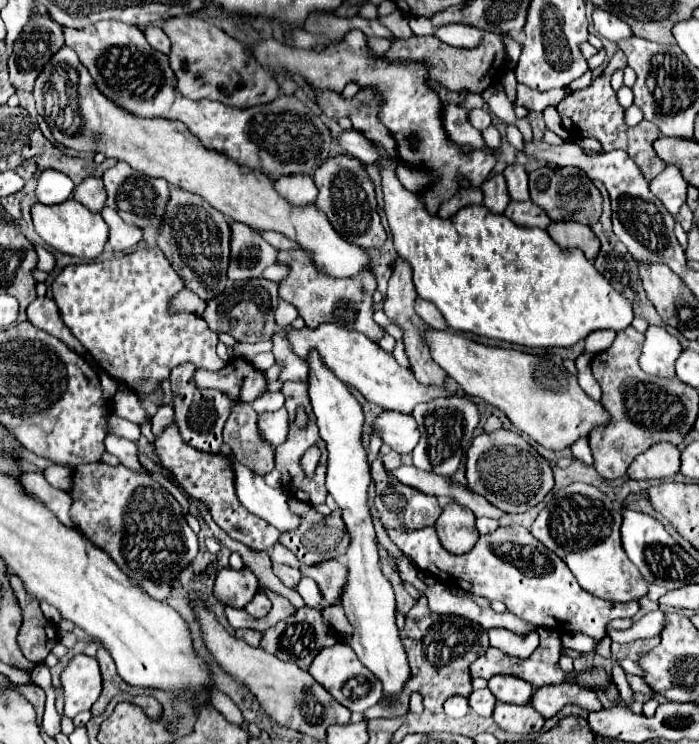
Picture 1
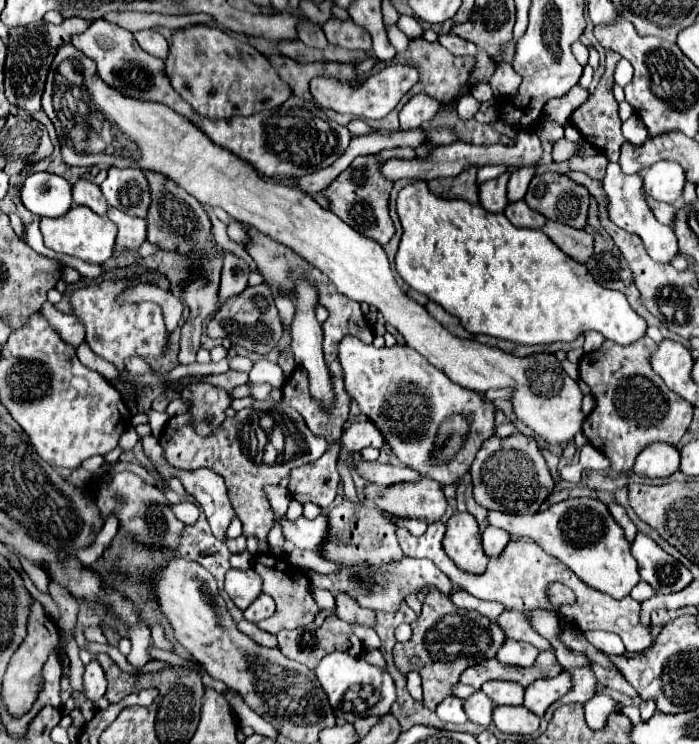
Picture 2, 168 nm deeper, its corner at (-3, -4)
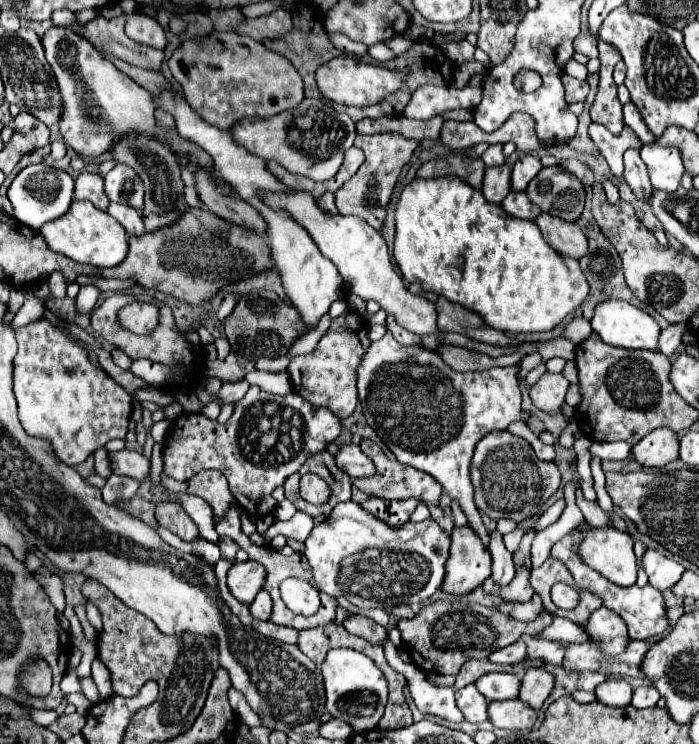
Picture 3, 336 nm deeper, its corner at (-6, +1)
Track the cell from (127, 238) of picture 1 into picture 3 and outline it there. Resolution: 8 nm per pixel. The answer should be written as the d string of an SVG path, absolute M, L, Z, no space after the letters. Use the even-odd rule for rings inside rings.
M111 202L111 204L109 204L109 214L127 230L127 234L137 234L137 236L141 236L141 234L145 232L143 220L141 220L139 212L133 210L131 206Z

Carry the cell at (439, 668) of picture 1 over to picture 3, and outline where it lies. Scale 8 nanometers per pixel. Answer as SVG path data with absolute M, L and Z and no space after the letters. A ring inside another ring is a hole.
M459 600L459 602L435 602L423 606L413 620L399 620L397 628L403 638L405 650L413 662L427 674L457 674L469 658L489 658L497 648L505 648L521 638L521 634L539 634L549 626L551 614L541 612L532 622L519 622L499 610Z

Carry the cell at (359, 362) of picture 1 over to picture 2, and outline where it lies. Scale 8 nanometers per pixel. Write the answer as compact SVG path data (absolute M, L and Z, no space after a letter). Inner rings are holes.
M346 335L338 345L338 361L344 373L346 393L356 399L360 411L376 423L396 457L406 467L412 467L442 485L458 481L470 469L480 445L494 435L494 405L482 401L480 393L468 391L450 381L440 369L430 365L410 347L396 345L392 349L376 349L374 345L364 345L354 335ZM452 413L464 413L470 417L470 435L450 463L436 465L430 461L434 435L438 425Z

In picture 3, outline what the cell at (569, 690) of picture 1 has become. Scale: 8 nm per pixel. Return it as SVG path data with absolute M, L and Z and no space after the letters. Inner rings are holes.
M527 668L521 678L519 700L529 704L533 710L539 710L553 690L553 680L553 674L549 674L545 668Z

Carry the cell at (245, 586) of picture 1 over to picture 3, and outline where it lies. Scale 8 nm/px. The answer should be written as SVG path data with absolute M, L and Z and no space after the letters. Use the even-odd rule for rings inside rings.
M235 562L227 572L227 586L231 594L243 604L251 604L265 584L265 568L259 562Z

